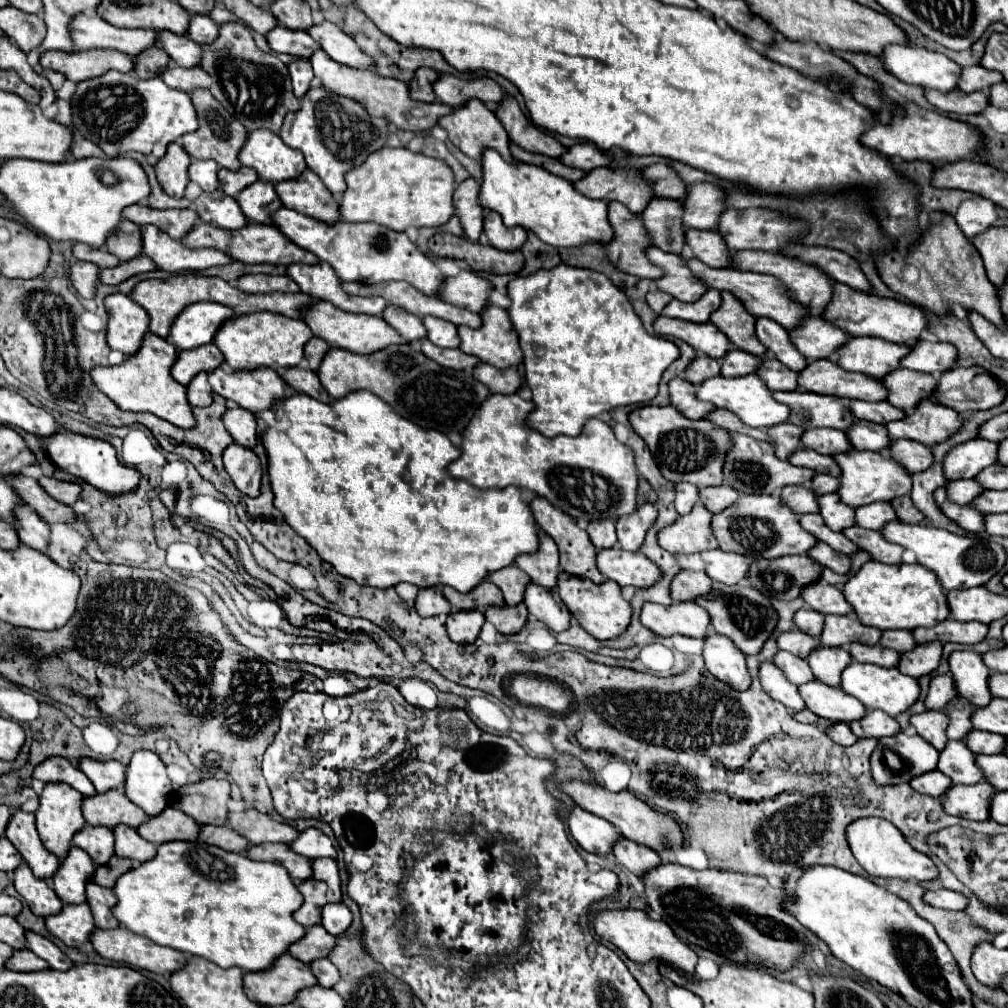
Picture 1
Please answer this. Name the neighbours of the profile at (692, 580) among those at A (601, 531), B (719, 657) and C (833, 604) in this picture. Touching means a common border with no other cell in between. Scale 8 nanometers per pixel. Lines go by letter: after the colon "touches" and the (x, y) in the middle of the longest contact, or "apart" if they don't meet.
A: apart
B: apart
C: apart

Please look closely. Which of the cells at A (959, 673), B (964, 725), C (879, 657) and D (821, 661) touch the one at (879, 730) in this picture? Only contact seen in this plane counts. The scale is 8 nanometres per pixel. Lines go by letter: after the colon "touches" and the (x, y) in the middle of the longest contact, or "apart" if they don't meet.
A: apart
B: apart
C: apart
D: apart

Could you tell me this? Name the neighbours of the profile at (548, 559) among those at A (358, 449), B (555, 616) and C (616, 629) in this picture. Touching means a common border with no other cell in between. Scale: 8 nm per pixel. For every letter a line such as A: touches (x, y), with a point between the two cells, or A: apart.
A: touches (531, 553)
B: touches (543, 586)
C: touches (557, 580)

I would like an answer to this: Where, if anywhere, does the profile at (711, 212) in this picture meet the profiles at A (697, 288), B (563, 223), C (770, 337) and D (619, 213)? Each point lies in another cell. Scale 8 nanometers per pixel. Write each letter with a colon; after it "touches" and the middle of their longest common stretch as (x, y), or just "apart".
A: apart
B: apart
C: apart
D: apart

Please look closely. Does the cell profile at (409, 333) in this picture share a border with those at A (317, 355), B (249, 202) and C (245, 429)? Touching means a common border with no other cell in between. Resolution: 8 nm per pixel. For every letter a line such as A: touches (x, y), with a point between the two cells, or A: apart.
A: apart
B: apart
C: apart

